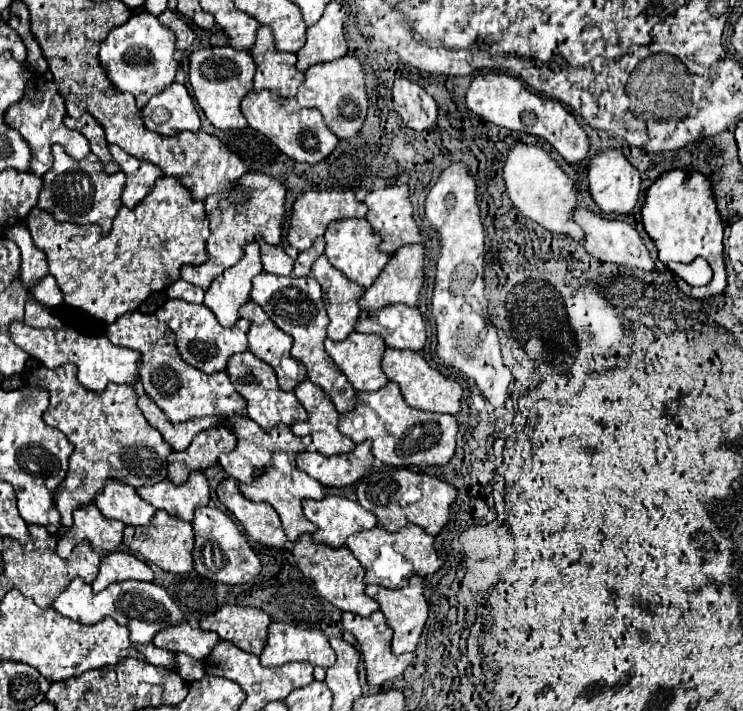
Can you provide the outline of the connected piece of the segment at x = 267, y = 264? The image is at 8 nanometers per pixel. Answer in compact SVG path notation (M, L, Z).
M264 238L256 240L262 248L262 264L264 264L264 272L268 274L276 274L276 276L290 276L292 274L292 266L294 262L286 256L286 252L280 246L272 246L268 244Z

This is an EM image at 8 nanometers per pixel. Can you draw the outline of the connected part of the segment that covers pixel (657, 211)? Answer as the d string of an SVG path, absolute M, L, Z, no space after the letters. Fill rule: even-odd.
M668 170L668 172L664 172L646 190L646 200L644 200L640 214L642 214L644 230L656 242L658 258L664 264L668 264L670 260L690 264L696 256L704 258L710 264L710 268L714 272L712 280L702 288L680 288L684 294L688 294L692 298L708 298L708 296L714 296L726 288L726 268L724 268L724 256L722 256L722 220L720 220L720 214L716 210L716 200L712 194L710 178L706 178L704 174L700 174L696 170Z

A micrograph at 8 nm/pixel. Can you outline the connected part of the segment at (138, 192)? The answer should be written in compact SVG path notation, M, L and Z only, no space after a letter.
M110 144L110 154L120 164L122 172L128 178L124 194L122 194L122 204L126 208L134 208L154 188L154 182L156 182L156 178L162 176L162 172L160 172L160 168L156 168L154 164L150 164L146 160L132 158L120 146Z

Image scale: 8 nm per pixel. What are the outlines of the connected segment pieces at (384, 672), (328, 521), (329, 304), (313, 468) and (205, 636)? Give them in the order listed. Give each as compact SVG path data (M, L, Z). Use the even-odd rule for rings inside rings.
M380 610L374 612L372 616L368 616L368 618L362 618L362 616L358 616L358 614L348 614L348 612L344 612L344 616L342 616L342 626L344 626L344 630L348 630L350 634L354 634L354 638L356 638L358 644L360 644L362 658L364 658L364 664L366 664L368 684L370 684L370 686L380 686L382 682L400 676L400 674L412 664L412 658L414 658L412 654L404 654L404 656L392 654L392 650L390 650L392 628L386 624L386 618L384 618L384 614L382 614Z
M326 496L324 500L306 500L304 514L318 526L312 534L316 544L328 544L330 548L344 546L346 538L360 530L378 526L378 518L364 510L358 502L340 496Z
M320 256L316 260L312 276L318 280L324 292L324 306L330 316L328 338L344 340L356 328L360 316L358 300L364 296L364 288L348 280L340 270L336 270L326 256Z
M372 442L358 444L350 456L322 456L318 452L302 452L296 464L314 480L330 488L344 488L360 480L374 464L370 452Z
M188 622L176 626L176 628L166 628L164 632L158 632L156 638L152 640L154 646L170 650L170 652L184 652L192 656L194 660L206 660L212 648L220 642L218 634L214 632L204 632L204 630L194 630L190 628Z

